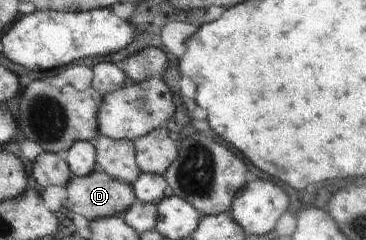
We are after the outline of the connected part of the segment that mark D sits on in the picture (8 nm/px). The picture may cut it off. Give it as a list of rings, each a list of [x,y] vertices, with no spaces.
[[[98,169],[84,177],[72,177],[65,187],[66,208],[90,221],[120,216],[136,200],[129,183],[113,179]]]

